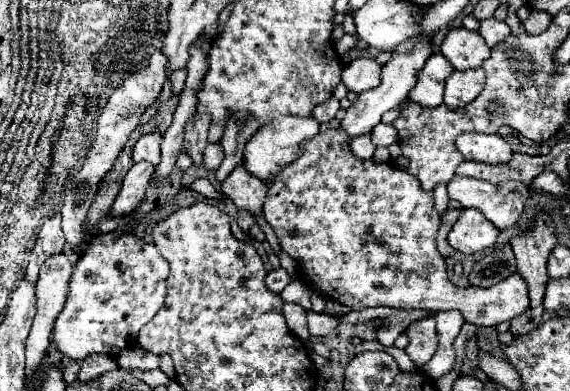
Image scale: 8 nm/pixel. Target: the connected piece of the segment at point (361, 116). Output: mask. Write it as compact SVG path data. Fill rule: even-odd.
M415 38L411 42L405 42L399 46L399 50L393 54L391 62L387 66L383 66L383 72L381 72L381 84L377 88L371 88L371 90L365 90L365 94L361 92L357 96L357 100L347 108L347 114L345 118L341 120L341 126L339 130L343 130L351 140L357 138L357 136L365 136L365 134L371 134L373 126L377 126L381 122L381 116L391 110L391 108L397 108L401 100L407 98L409 90L415 86L415 80L417 80L417 74L419 70L423 68L425 60L433 54L429 42L425 42L425 38Z

